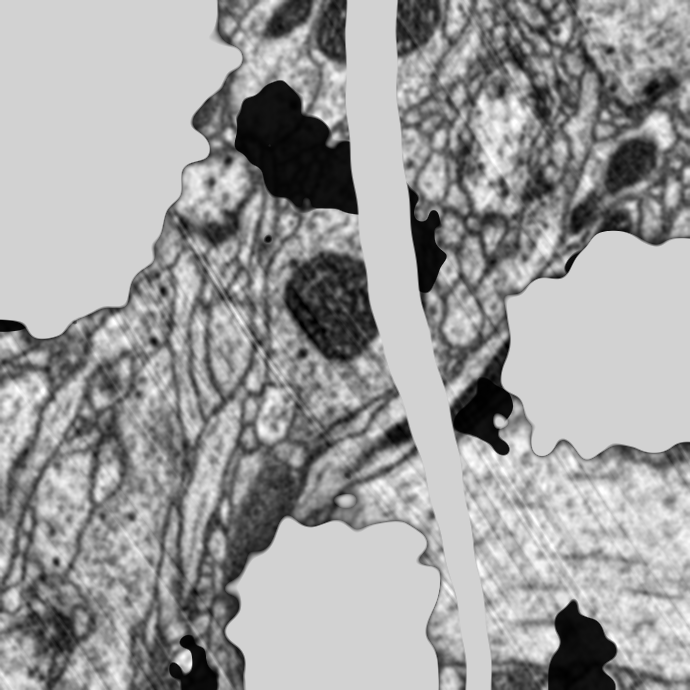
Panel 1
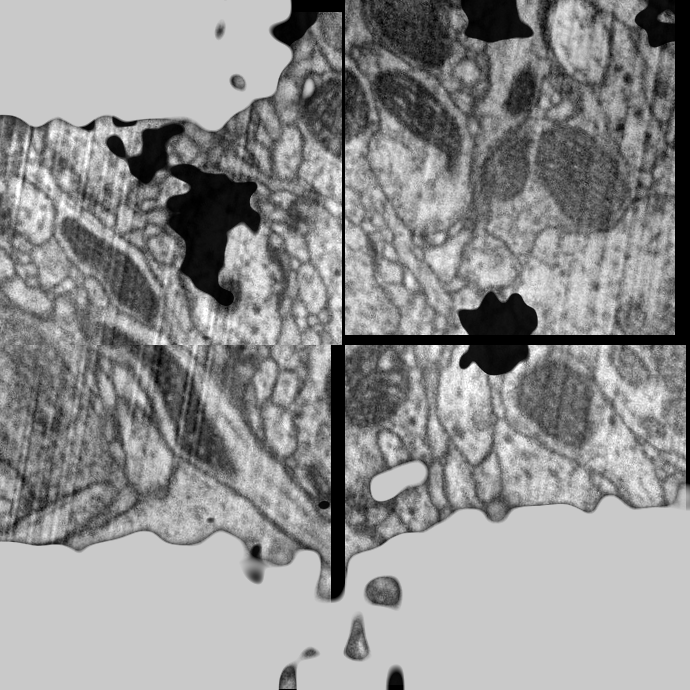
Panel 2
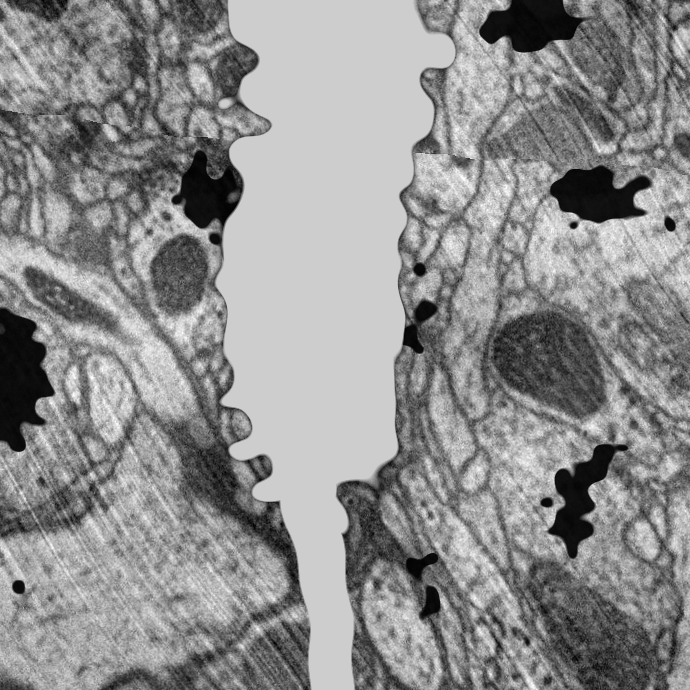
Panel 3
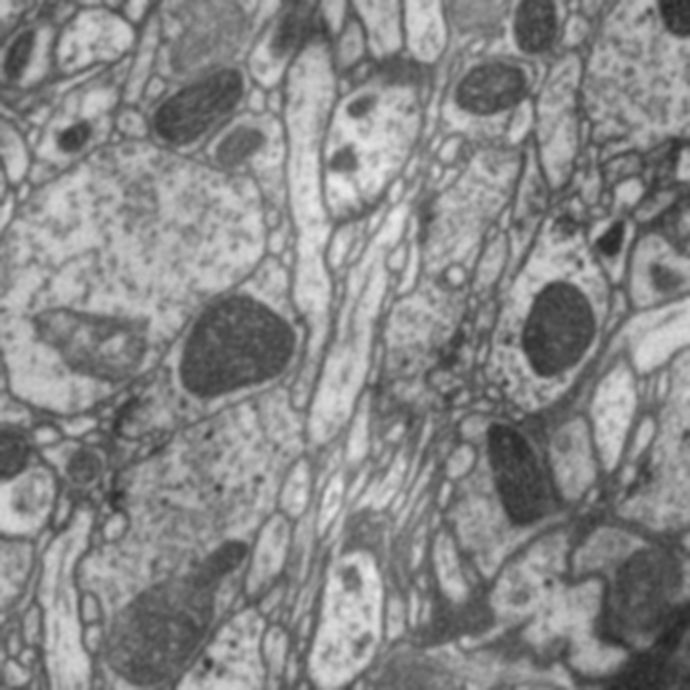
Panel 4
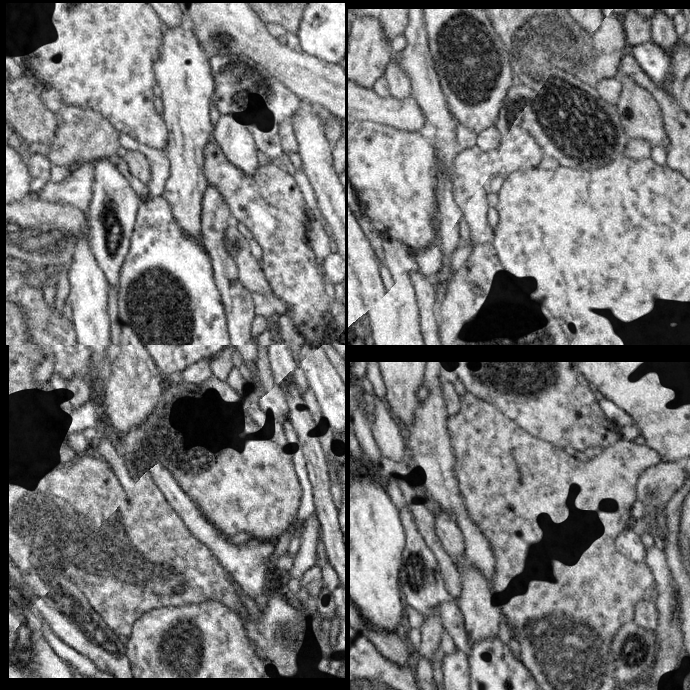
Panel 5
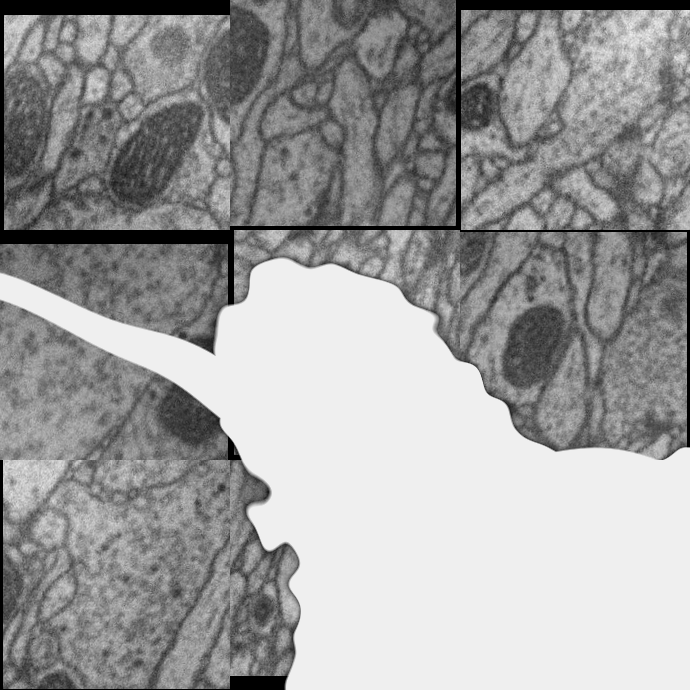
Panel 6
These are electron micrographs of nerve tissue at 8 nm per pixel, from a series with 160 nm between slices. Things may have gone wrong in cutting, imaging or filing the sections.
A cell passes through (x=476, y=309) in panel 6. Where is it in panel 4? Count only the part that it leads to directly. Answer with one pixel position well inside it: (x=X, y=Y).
(x=558, y=117)

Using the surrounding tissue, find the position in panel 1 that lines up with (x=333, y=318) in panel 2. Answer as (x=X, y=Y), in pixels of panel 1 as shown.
(x=421, y=207)

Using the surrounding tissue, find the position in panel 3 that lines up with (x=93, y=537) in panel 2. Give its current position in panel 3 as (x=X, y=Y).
(x=58, y=521)

